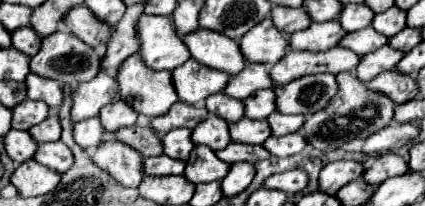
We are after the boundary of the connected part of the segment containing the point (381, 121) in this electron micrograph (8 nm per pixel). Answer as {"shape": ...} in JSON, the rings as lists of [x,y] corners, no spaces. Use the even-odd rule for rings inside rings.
{"shape":[[[340,72],[336,74],[336,80],[340,84],[340,92],[330,100],[330,104],[324,110],[306,118],[300,130],[306,136],[308,144],[322,152],[340,148],[342,144],[352,142],[354,138],[368,138],[374,132],[390,126],[394,120],[394,108],[396,108],[394,100],[390,100],[382,92],[370,92],[370,88],[364,82],[356,80],[352,72]]]}

